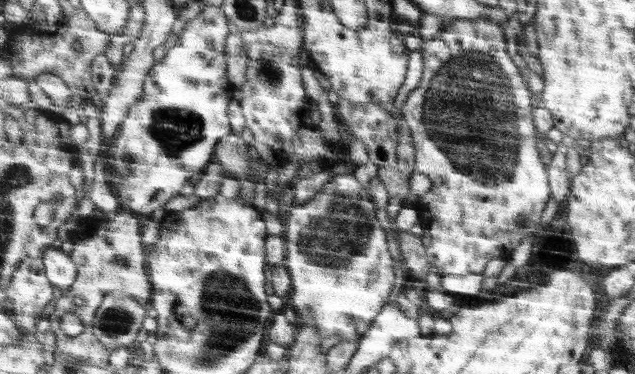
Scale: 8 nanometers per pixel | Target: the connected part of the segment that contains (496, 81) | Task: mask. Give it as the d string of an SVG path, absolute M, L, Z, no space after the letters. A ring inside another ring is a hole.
M465 19L448 21L443 24L442 29L436 34L434 42L422 42L420 53L424 62L420 84L411 91L406 101L400 108L406 124L409 126L413 144L417 148L417 169L418 173L425 174L432 182L432 188L424 193L418 202L419 223L426 229L427 235L432 238L430 245L426 247L426 257L431 266L438 268L440 274L465 275L481 274L488 260L492 258L509 259L512 250L528 236L540 234L540 214L546 208L546 202L550 200L550 190L548 190L548 180L546 180L546 168L540 162L540 152L536 148L536 136L534 136L534 126L532 126L532 108L530 108L530 96L528 88L524 84L524 78L520 76L520 70L514 66L512 58L506 52L504 44L504 34L502 34L498 23L485 19ZM524 216L524 226L518 226L518 217Z

